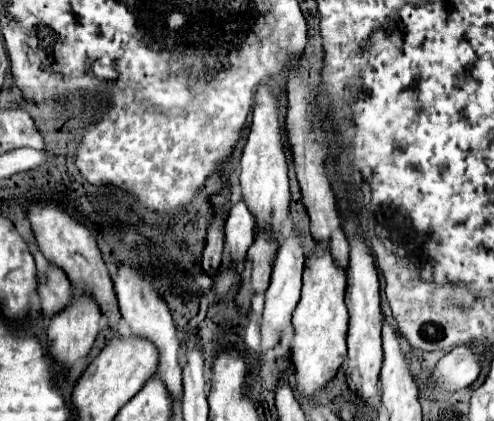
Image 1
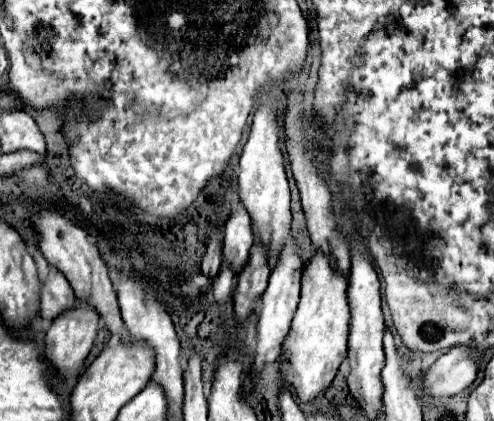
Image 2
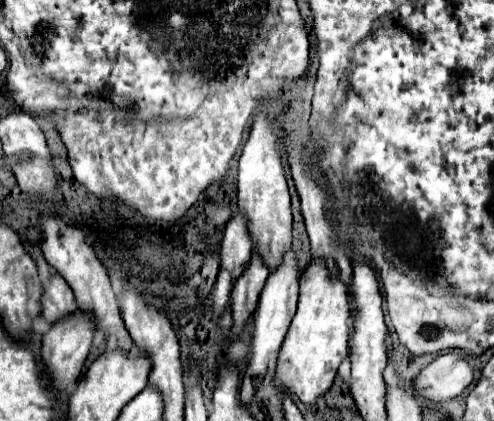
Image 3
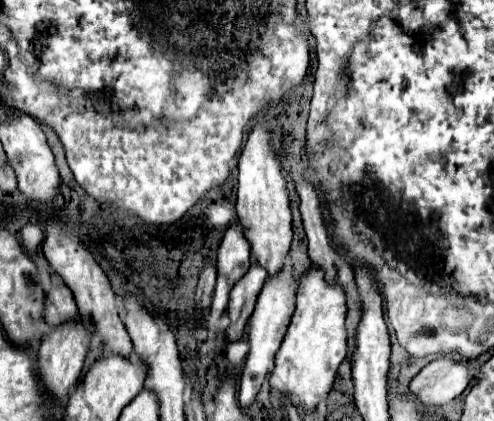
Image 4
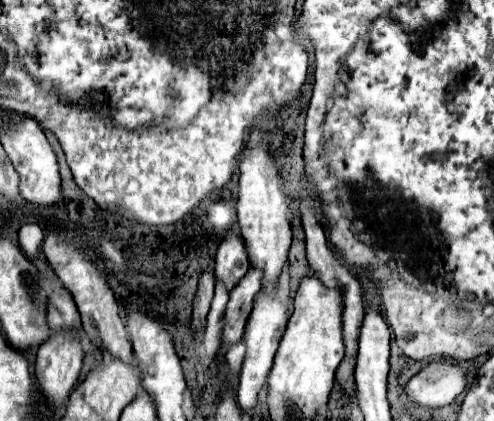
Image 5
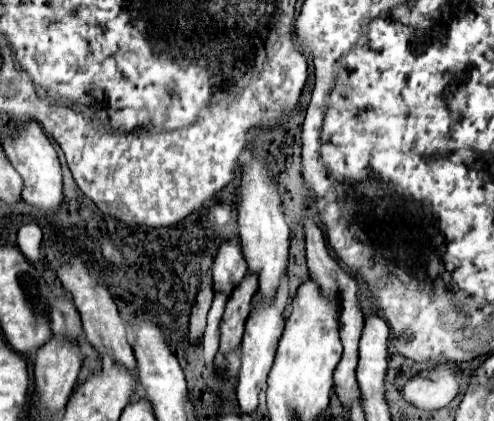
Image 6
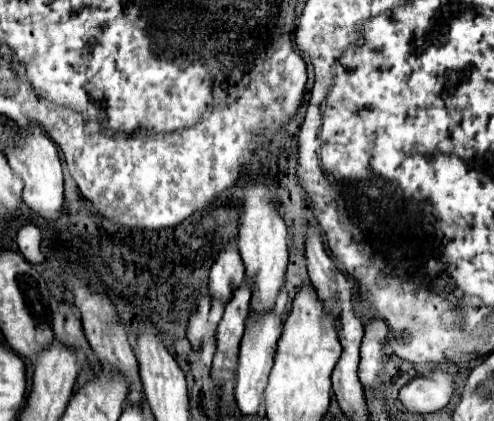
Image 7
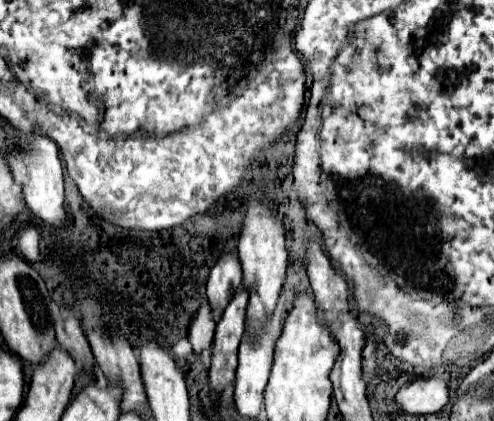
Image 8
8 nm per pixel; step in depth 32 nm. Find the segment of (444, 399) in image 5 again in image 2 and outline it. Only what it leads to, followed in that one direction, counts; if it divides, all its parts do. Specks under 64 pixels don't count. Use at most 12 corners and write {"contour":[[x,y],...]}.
{"contour":[[456,346],[430,366],[424,386],[432,396],[468,388],[478,364]]}

